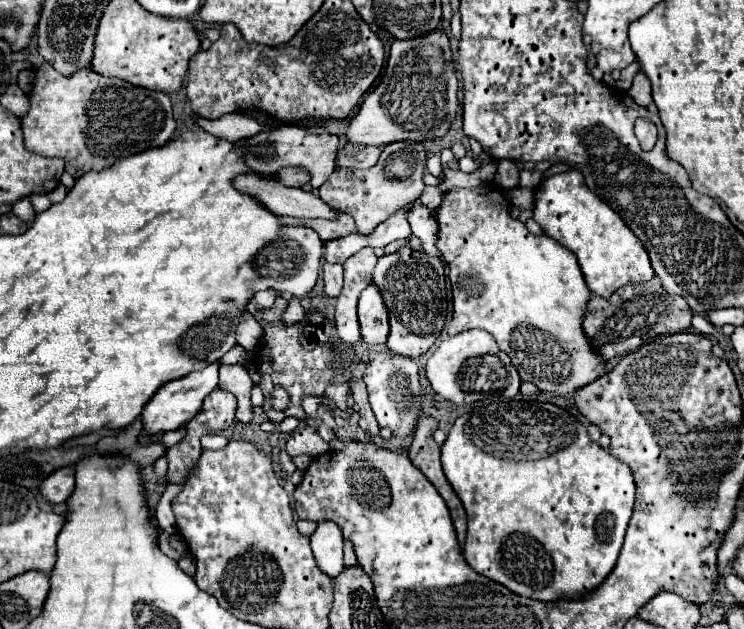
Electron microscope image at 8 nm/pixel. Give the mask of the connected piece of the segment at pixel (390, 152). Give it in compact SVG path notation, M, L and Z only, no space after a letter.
M392 142L380 154L380 160L374 168L368 170L350 170L336 168L330 178L320 188L320 198L336 210L350 214L360 234L370 234L374 228L392 216L396 210L402 210L414 204L424 192L424 170L426 170L426 148L420 142Z

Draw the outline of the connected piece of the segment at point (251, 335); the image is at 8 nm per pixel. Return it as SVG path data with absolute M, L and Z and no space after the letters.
M244 314L236 330L236 342L246 350L254 350L258 346L258 340L262 340L262 326L254 320L252 314Z

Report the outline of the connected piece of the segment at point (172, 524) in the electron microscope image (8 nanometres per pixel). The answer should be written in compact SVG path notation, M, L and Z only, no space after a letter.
M180 482L180 484L168 484L166 486L166 492L162 494L160 504L156 506L156 520L158 520L160 528L164 532L168 532L168 534L174 534L176 532L176 518L174 518L174 512L172 512L170 506L172 506L174 496L178 496L176 492L182 490L182 488L184 488L184 482Z

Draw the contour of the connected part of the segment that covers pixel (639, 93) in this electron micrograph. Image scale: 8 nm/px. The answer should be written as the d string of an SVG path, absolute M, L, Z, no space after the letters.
M638 70L638 74L634 76L634 82L632 82L632 88L628 92L636 104L642 104L642 106L650 106L652 104L652 84L650 80L644 76L642 70Z

